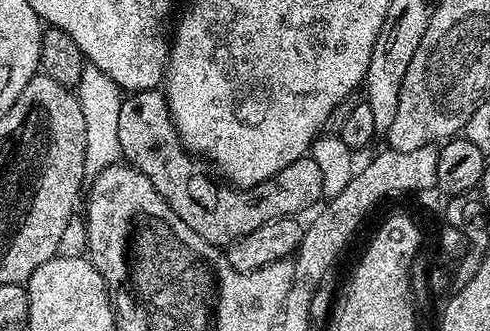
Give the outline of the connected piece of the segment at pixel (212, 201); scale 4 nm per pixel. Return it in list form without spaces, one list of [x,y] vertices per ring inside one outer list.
[[[160,90],[133,92],[123,97],[118,135],[121,157],[150,178],[154,190],[162,194],[170,210],[174,210],[174,214],[178,214],[178,218],[182,218],[198,238],[206,238],[206,242],[217,246],[233,244],[266,222],[299,217],[299,212],[306,211],[311,204],[319,205],[324,196],[320,167],[311,158],[290,162],[286,170],[252,188],[219,188],[211,184],[204,177],[205,165],[180,141],[168,103]]]

